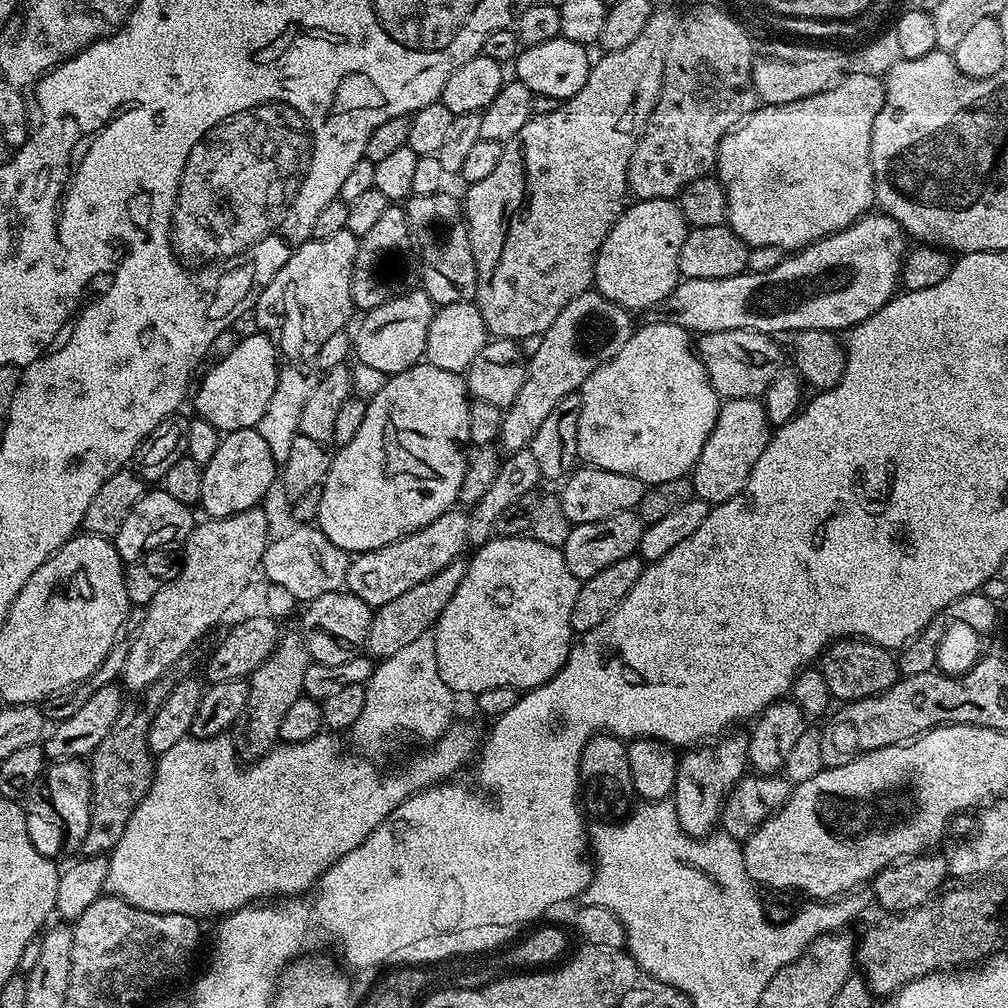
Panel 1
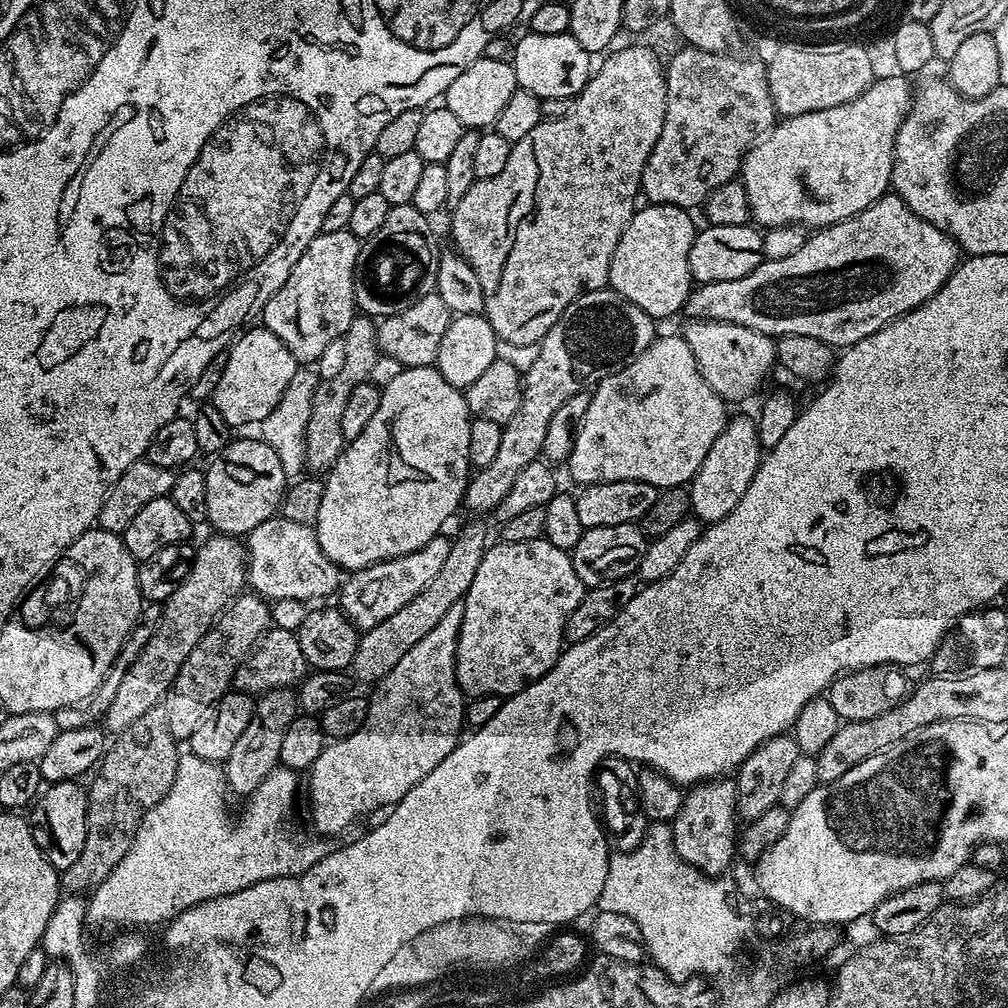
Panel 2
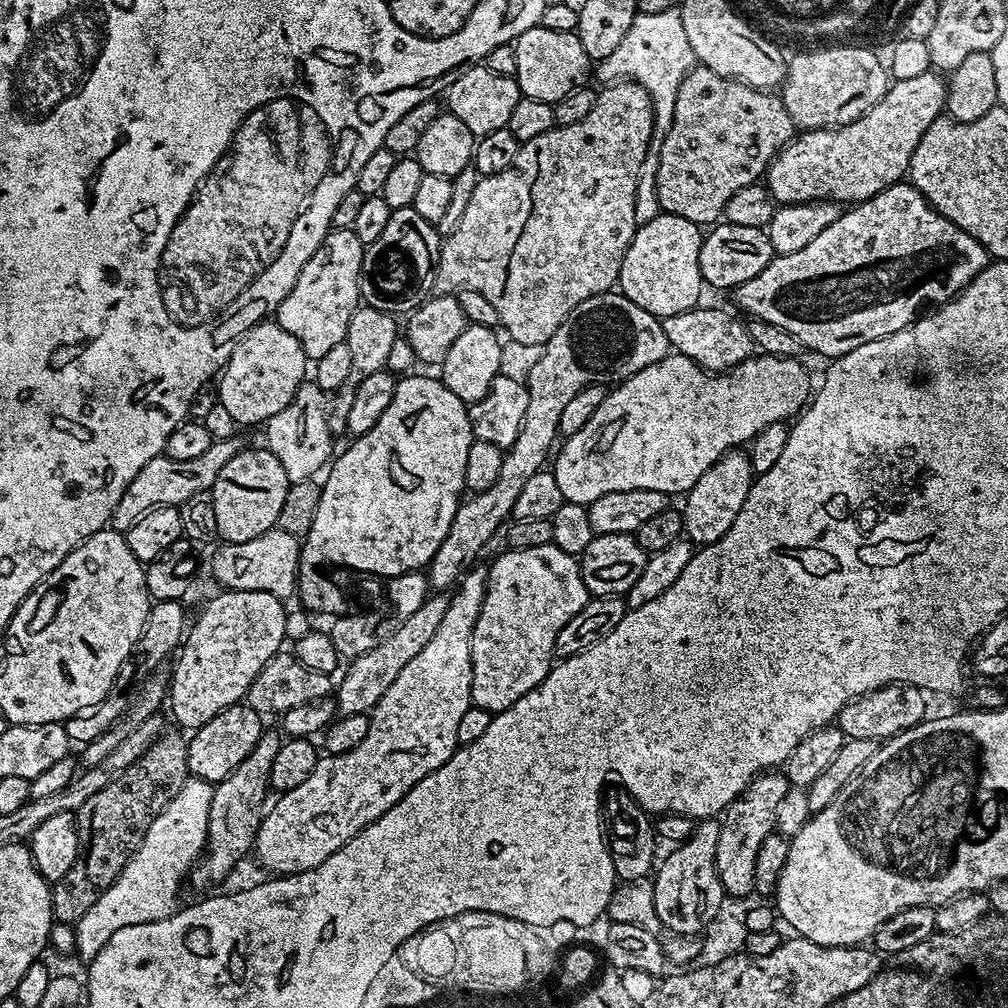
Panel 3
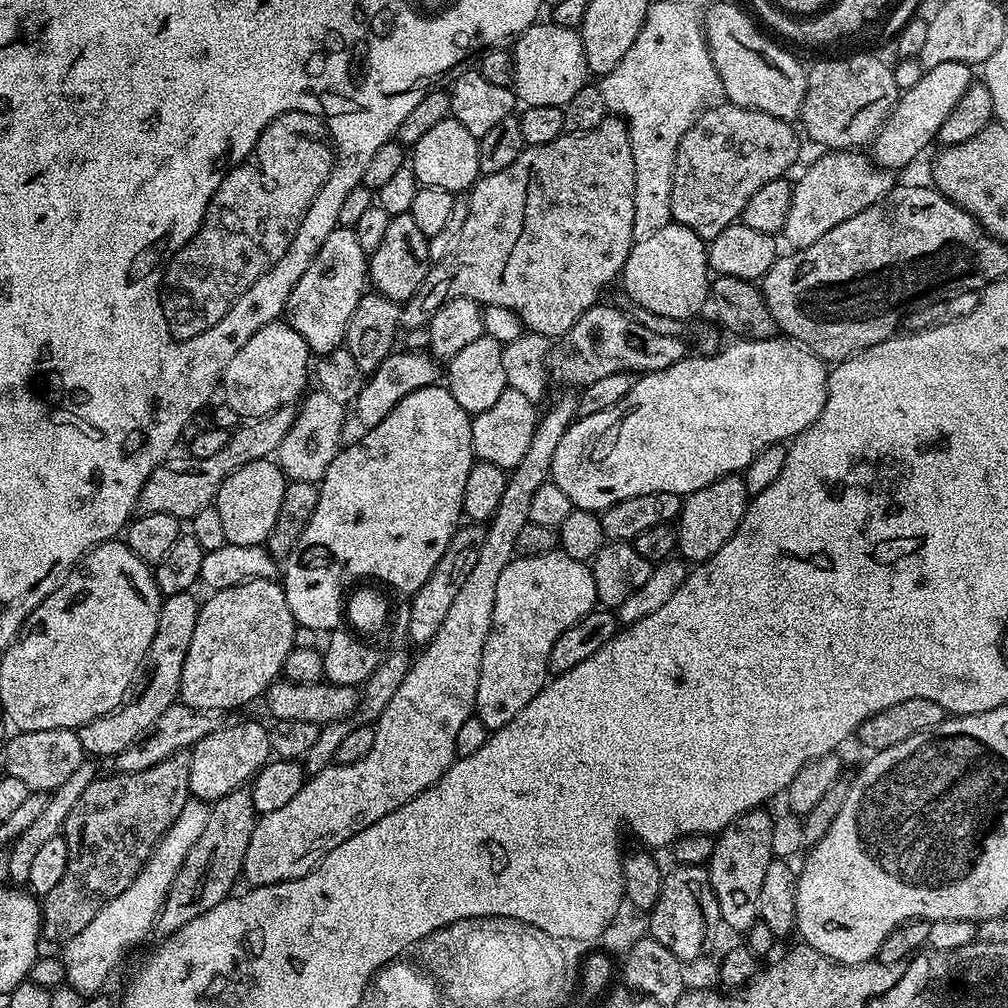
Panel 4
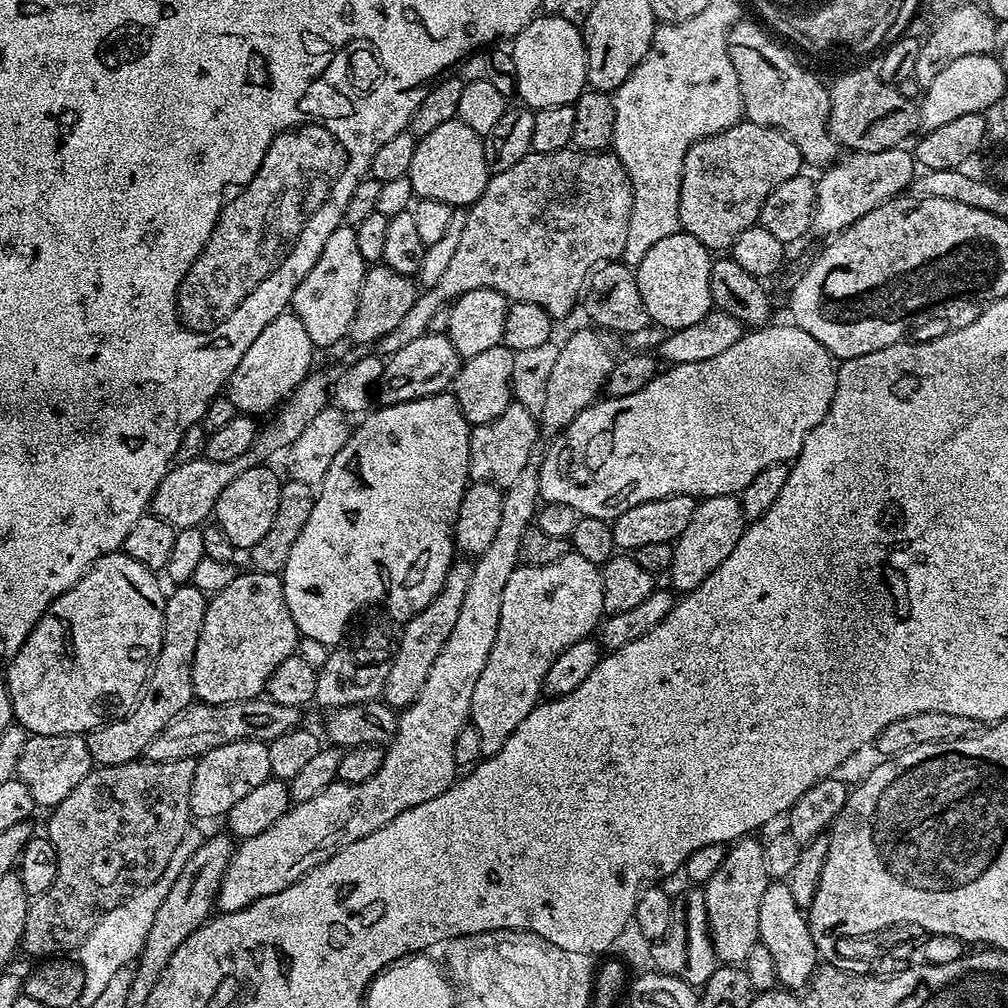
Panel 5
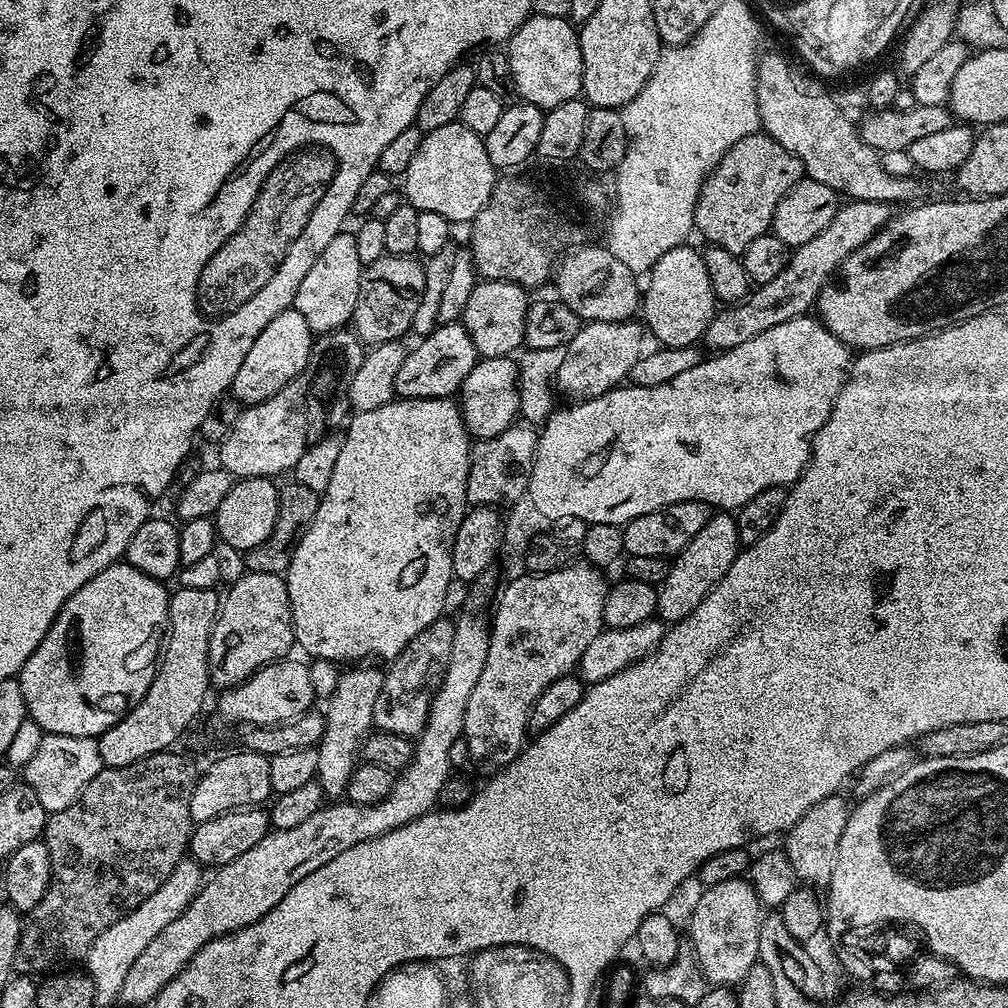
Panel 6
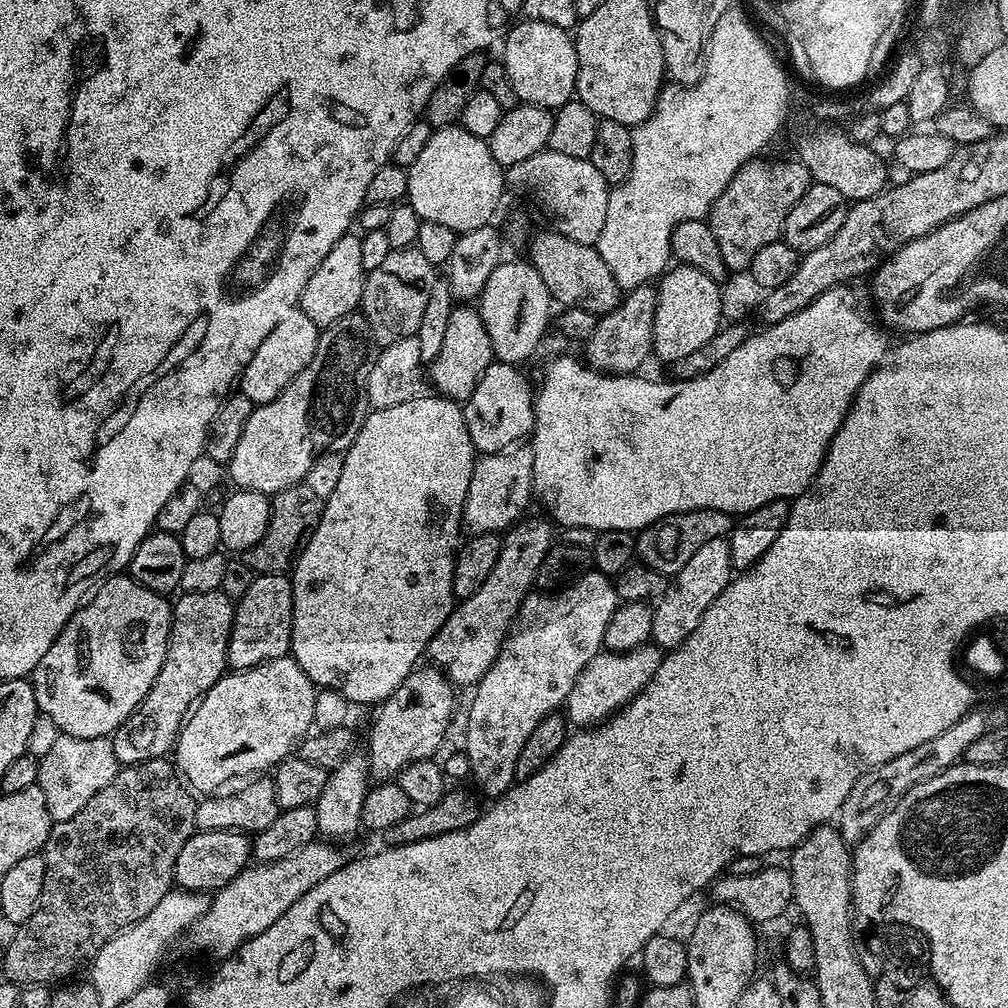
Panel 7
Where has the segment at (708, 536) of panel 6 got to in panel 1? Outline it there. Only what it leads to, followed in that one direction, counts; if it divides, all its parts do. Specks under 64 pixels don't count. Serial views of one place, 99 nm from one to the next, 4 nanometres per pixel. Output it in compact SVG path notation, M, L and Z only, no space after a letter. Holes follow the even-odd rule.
M747 396L737 400L724 400L714 422L714 430L710 430L710 438L706 438L706 446L702 446L702 454L690 473L695 499L715 506L734 498L734 494L738 494L742 486L746 486L750 470L754 470L754 462L758 462L758 454L766 450L769 435L766 410L759 399Z

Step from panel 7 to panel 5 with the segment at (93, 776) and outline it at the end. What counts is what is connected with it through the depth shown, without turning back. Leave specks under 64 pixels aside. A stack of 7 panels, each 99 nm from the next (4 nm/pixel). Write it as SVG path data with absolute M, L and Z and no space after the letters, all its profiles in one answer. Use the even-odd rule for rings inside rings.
M29 735L26 747L22 749L22 758L18 758L16 775L30 790L34 802L41 809L51 810L86 778L94 765L90 758L87 739L83 735L75 736L33 736Z

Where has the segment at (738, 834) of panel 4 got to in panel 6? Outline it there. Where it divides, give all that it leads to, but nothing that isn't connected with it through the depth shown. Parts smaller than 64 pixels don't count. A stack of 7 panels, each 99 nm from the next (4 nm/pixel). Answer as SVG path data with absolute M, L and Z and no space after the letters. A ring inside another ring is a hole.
M737 878L717 885L705 887L696 900L696 909L692 912L692 921L688 924L688 932L692 935L691 947L694 949L696 961L700 963L702 974L712 986L740 986L750 968L760 959L758 954L758 938L762 923L762 905L758 894L754 890L751 880Z

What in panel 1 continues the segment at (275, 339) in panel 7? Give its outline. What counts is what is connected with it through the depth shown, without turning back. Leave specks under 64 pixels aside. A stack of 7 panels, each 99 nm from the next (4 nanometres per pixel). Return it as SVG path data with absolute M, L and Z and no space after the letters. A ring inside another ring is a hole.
M255 335L244 336L234 352L209 367L200 380L200 389L196 392L195 415L210 422L210 426L222 434L243 428L256 428L262 414L266 414L266 406L270 406L270 394L274 394L278 375L278 349L269 336Z

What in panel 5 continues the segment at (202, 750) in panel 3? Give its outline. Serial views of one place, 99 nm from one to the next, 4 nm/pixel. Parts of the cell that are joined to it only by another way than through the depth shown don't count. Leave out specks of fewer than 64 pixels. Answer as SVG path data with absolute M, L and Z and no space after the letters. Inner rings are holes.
M239 740L226 742L226 746L214 746L206 754L196 760L194 782L190 786L190 810L192 816L201 816L204 820L212 820L215 816L227 817L230 809L250 794L262 782L272 776L270 770L270 754L268 745L262 740Z

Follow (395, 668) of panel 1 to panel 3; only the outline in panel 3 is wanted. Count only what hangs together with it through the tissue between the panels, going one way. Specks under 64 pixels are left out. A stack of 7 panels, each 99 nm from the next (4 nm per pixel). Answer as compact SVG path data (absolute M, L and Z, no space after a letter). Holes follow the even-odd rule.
M487 567L469 568L448 596L446 615L442 617L438 631L409 664L402 666L390 690L386 690L386 694L382 694L380 701L372 707L368 716L370 730L366 730L366 738L362 738L354 750L346 750L346 754L321 755L314 770L310 770L310 775L306 777L306 782L275 797L276 805L272 804L263 814L254 847L254 856L260 859L262 867L272 871L269 873L295 874L326 862L334 850L346 846L346 842L370 826L370 822L382 818L382 814L386 814L390 806L397 804L412 787L422 782L426 774L438 770L438 766L445 764L456 753L460 719L465 716L468 708L473 707L472 639L487 585Z

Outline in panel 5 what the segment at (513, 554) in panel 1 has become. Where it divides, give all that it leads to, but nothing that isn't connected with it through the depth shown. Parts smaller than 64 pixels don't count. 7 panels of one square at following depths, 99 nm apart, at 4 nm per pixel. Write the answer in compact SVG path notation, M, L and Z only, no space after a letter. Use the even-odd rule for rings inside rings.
M571 550L558 558L558 562L550 562L546 566L521 564L514 574L510 574L506 590L502 590L498 634L494 638L490 658L486 658L486 666L482 666L482 678L478 678L474 686L470 723L474 730L478 730L478 738L482 738L481 757L498 754L498 750L506 746L510 734L518 730L518 722L522 722L522 718L526 718L526 714L536 707L544 690L546 670L550 670L554 658L558 658L558 654L562 654L568 646L574 646L574 642L589 639L595 628L597 631L605 615L603 577L601 565Z

